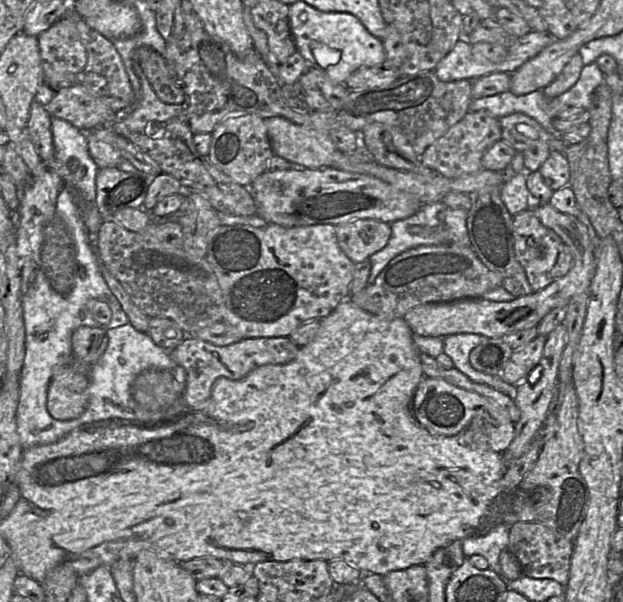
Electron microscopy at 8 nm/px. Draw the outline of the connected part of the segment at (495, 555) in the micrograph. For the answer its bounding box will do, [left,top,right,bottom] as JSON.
[461,523,509,577]

